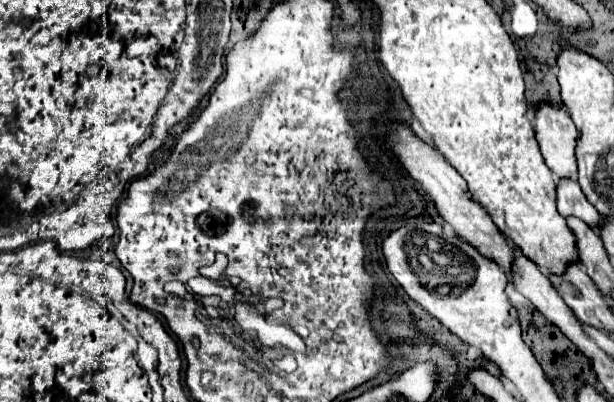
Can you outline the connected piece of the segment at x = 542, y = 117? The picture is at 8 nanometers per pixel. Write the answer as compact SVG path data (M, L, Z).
M541 101L535 111L535 137L541 149L541 155L547 163L547 167L557 175L557 177L575 177L577 173L577 161L575 161L575 139L577 139L577 129L573 125L573 119L569 117L567 109L551 105L547 101Z

